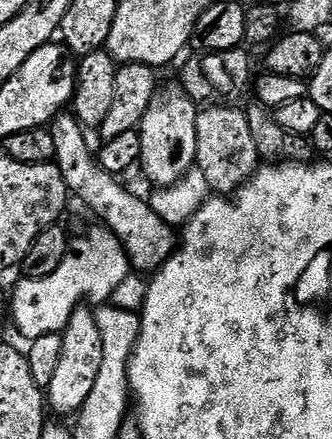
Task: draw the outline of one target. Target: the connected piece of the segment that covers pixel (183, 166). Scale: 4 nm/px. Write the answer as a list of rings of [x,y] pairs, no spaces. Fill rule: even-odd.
[[[178,89],[176,90],[177,91],[167,90],[164,94],[163,91],[156,93],[155,99],[151,102],[150,108],[145,112],[142,122],[140,122],[137,127],[141,140],[141,148],[143,149],[139,158],[141,169],[143,168],[144,172],[147,173],[148,180],[152,182],[152,187],[155,188],[177,184],[177,180],[181,180],[181,176],[188,174],[189,171],[195,166],[195,157],[197,156],[197,116],[199,115],[199,110],[197,109],[197,103],[195,103],[186,92],[180,92]]]

